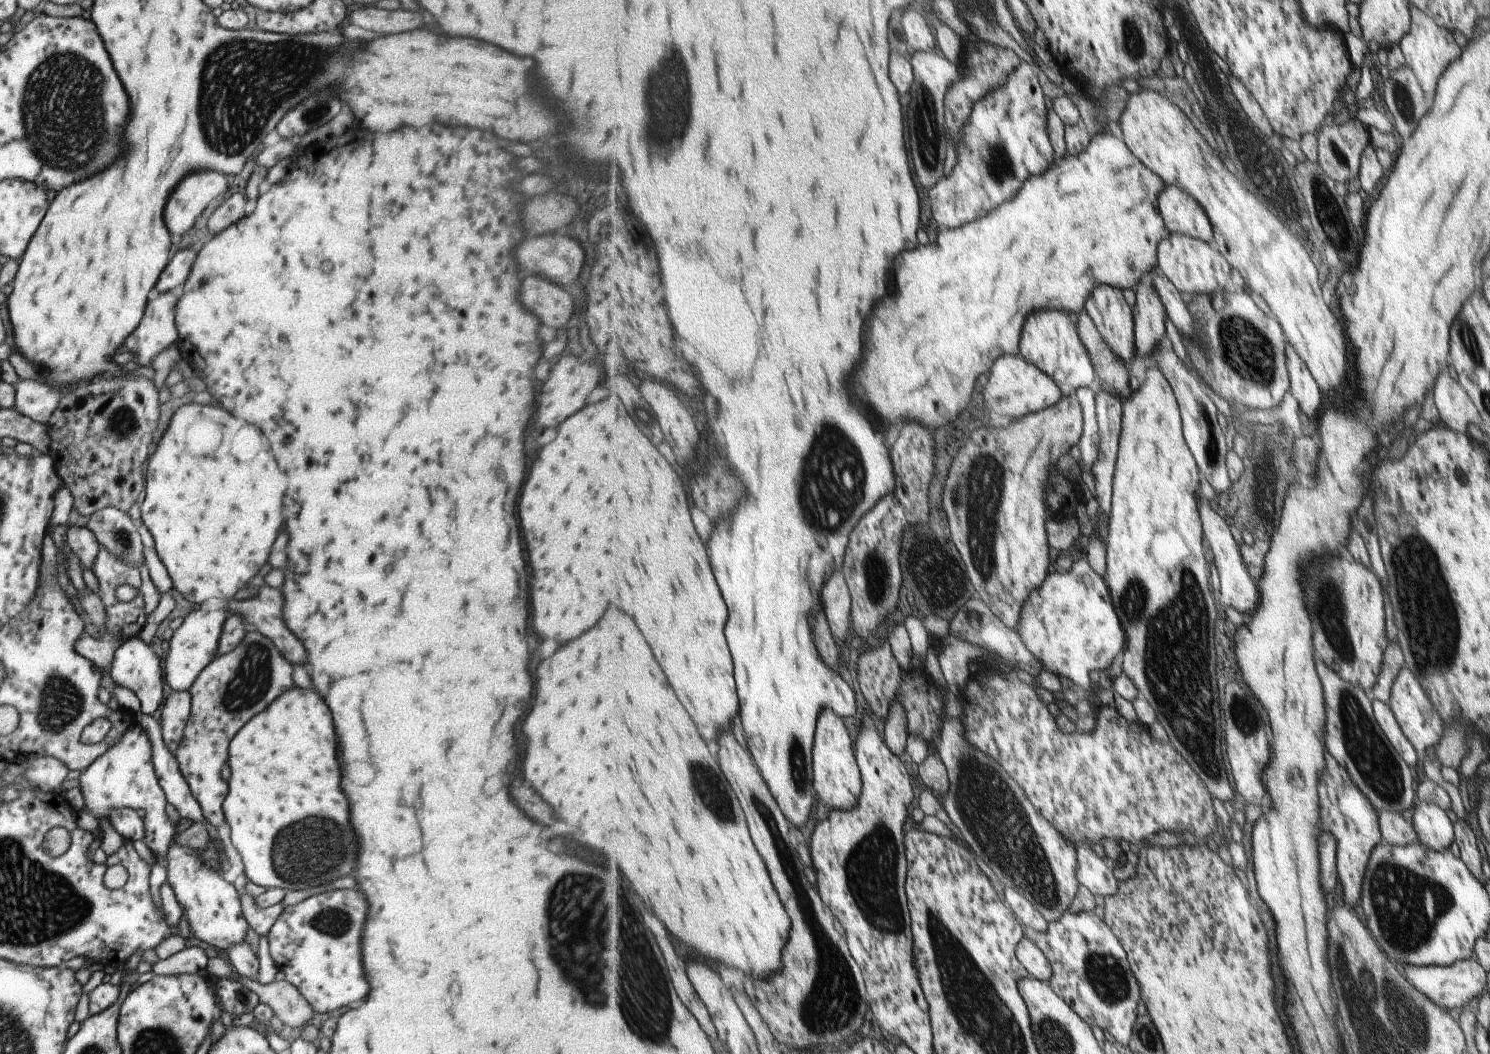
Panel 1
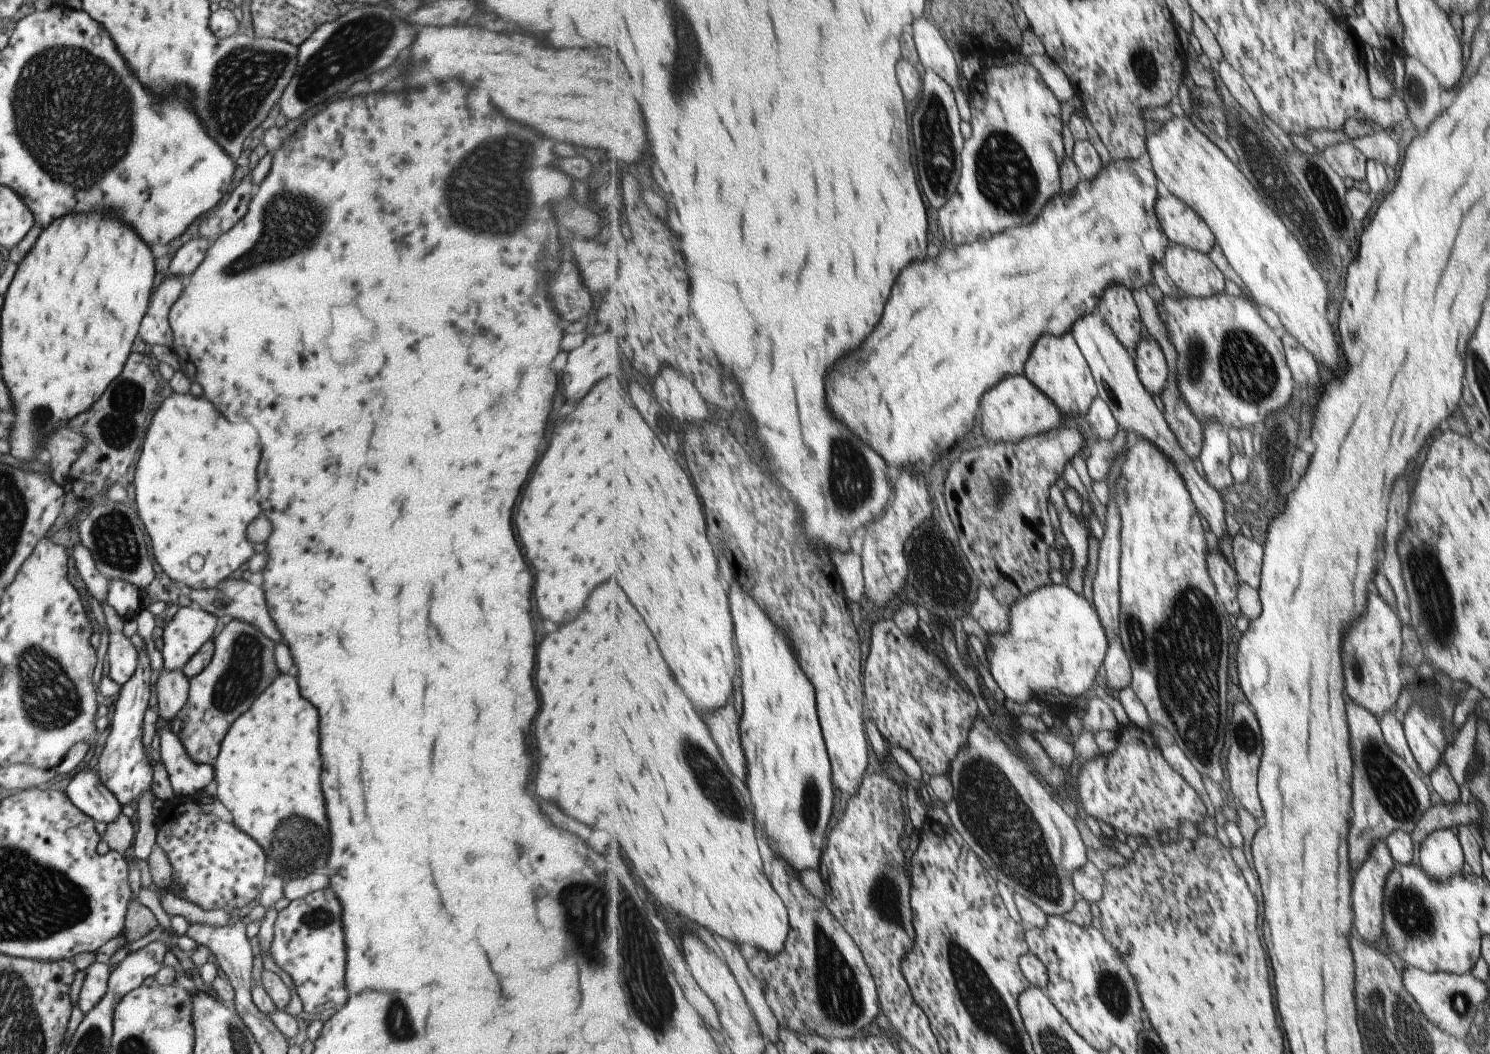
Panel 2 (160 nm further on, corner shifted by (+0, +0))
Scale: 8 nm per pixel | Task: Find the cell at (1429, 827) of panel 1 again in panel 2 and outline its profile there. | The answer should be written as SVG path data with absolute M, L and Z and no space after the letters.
M1449 829L1429 834L1415 851L1416 862L1433 881L1444 881L1463 872L1463 856L1457 838Z

